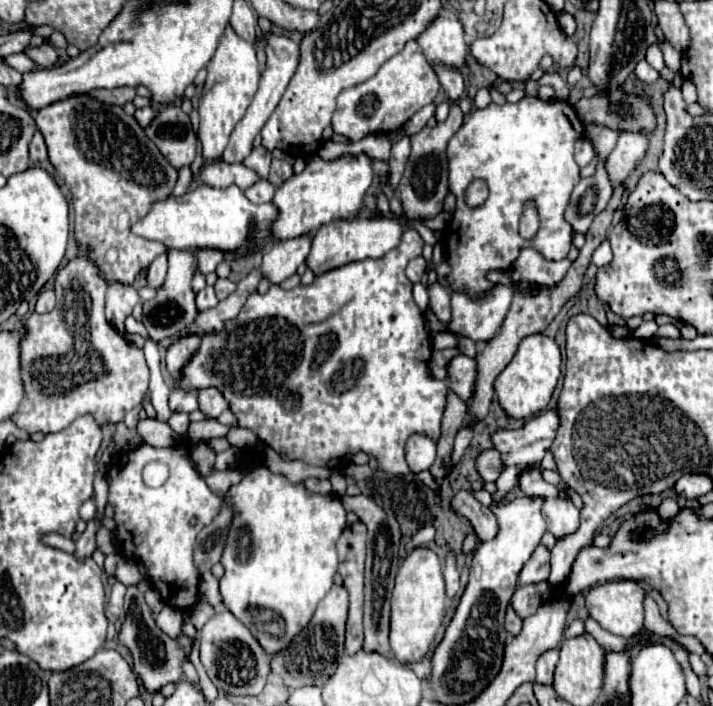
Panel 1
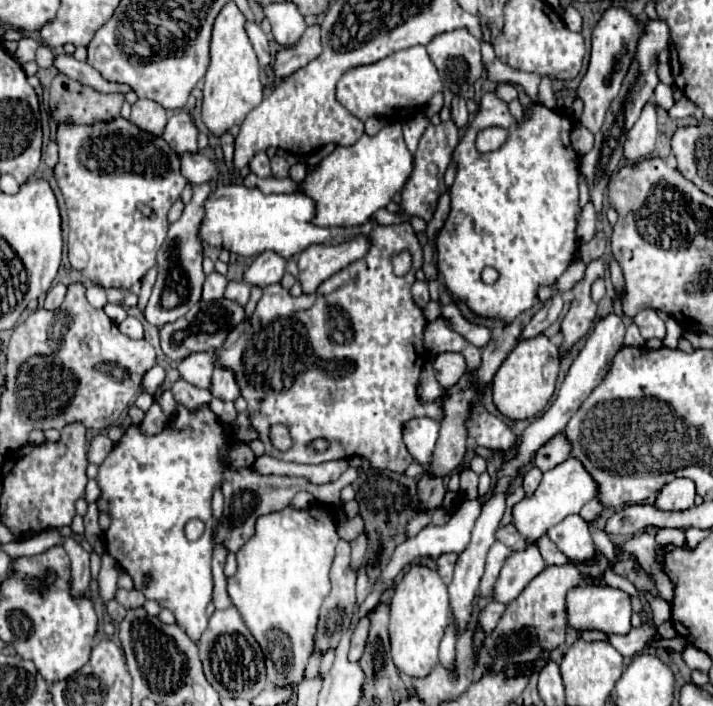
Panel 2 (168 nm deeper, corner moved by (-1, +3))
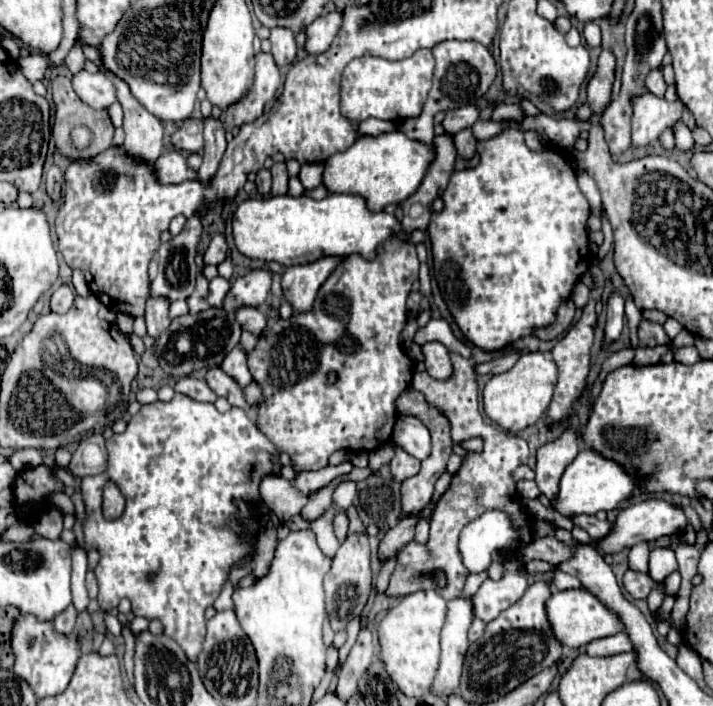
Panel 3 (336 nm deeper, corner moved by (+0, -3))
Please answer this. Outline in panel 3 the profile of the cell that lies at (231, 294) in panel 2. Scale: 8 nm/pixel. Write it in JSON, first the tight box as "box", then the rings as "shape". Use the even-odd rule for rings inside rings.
{"box":[236,306,266,336],"shape":[[[242,306],[236,310],[236,320],[240,322],[240,326],[244,330],[250,330],[252,334],[260,336],[262,334],[262,328],[266,326],[266,318],[264,314],[258,310],[258,308],[252,308],[252,306]]]}

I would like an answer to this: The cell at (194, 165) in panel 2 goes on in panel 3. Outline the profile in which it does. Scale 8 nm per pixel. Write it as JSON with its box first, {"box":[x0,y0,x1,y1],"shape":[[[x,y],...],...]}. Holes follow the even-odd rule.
{"box":[154,150,198,184],"shape":[[[168,150],[168,154],[162,154],[154,164],[158,164],[158,180],[162,180],[162,184],[198,180],[198,172],[188,166],[186,156],[178,150]]]}

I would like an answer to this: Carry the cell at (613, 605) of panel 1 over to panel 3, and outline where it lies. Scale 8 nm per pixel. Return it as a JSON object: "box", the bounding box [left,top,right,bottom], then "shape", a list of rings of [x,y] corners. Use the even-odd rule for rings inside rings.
{"box":[546,590,624,648],"shape":[[[588,590],[556,592],[546,602],[546,610],[548,610],[548,616],[550,616],[550,624],[554,628],[554,634],[568,648],[580,648],[580,646],[584,646],[584,644],[588,644],[588,642],[592,642],[596,638],[606,638],[606,636],[614,636],[618,632],[624,632],[622,618],[616,612],[612,612],[606,604],[602,604]]]}

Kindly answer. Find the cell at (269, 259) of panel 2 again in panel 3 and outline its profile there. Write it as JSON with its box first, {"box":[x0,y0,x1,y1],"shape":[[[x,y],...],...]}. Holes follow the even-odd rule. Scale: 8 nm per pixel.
{"box":[224,268,272,312],"shape":[[[258,268],[244,276],[238,276],[224,300],[224,308],[234,312],[240,306],[262,306],[266,302],[270,286],[272,272],[268,268]]]}

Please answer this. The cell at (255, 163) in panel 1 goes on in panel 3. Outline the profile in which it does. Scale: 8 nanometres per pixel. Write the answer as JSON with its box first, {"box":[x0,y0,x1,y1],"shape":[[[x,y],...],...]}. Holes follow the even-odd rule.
{"box":[256,168,272,196],"shape":[[[262,168],[256,176],[256,186],[258,186],[258,192],[262,196],[268,196],[270,194],[270,184],[272,184],[272,178],[270,178],[270,172],[266,168]]]}

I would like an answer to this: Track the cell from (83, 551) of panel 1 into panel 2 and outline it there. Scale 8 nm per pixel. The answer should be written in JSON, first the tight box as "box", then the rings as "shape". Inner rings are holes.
{"box":[63,538,91,598],"shape":[[[63,538],[63,548],[71,558],[71,596],[83,598],[91,582],[89,554],[73,538]]]}

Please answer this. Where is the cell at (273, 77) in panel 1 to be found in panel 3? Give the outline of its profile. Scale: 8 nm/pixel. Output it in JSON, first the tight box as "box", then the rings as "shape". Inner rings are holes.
{"box":[304,10,342,54],"shape":[[[338,10],[330,12],[328,16],[320,16],[306,28],[306,44],[304,50],[308,54],[322,54],[330,48],[338,28],[342,22],[342,14]]]}

